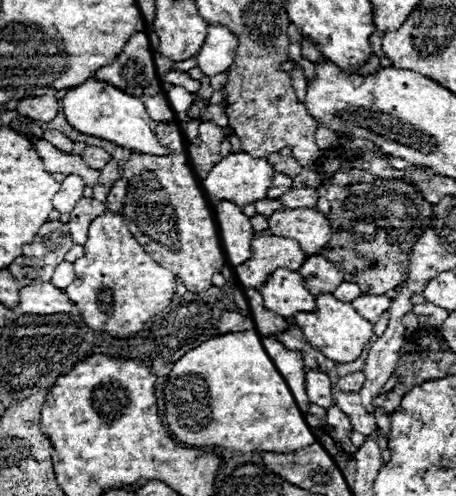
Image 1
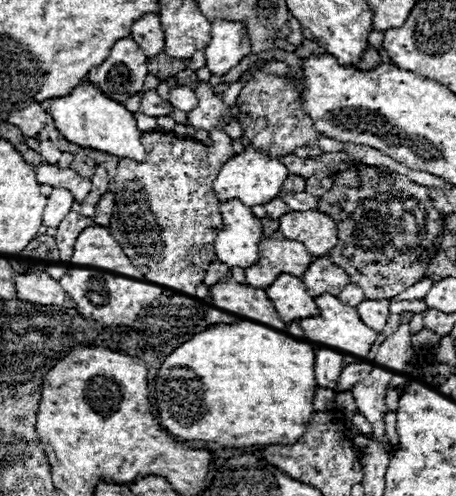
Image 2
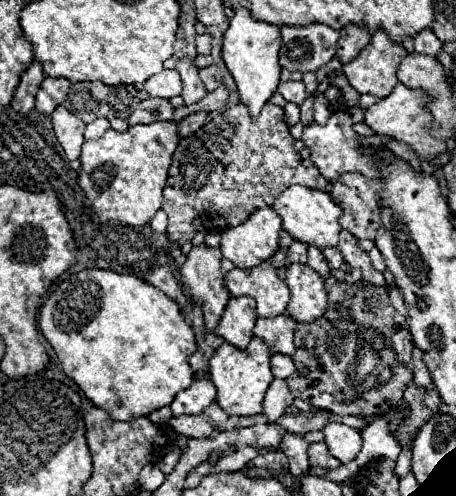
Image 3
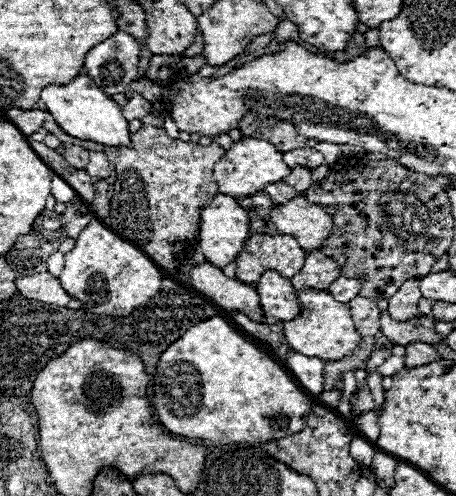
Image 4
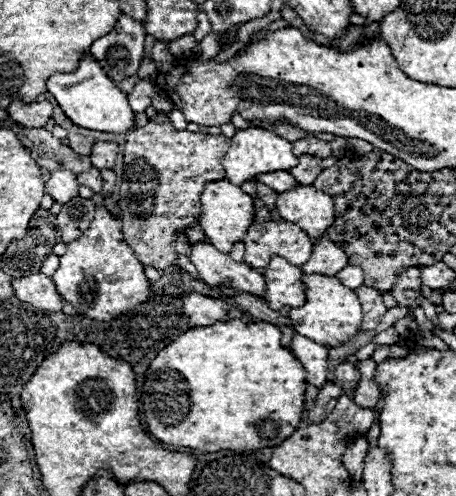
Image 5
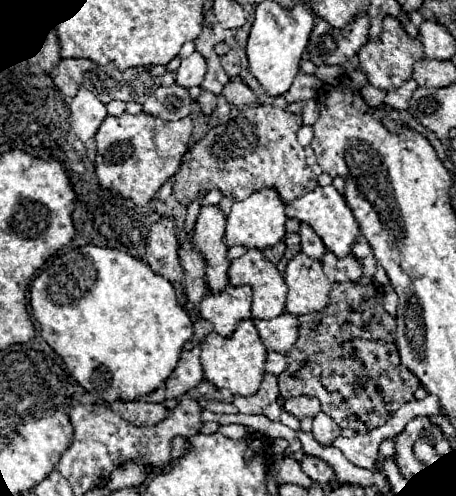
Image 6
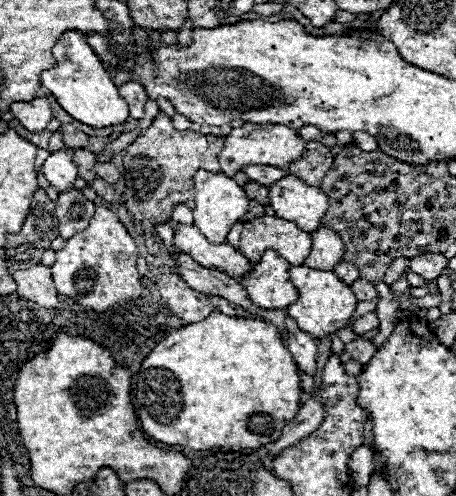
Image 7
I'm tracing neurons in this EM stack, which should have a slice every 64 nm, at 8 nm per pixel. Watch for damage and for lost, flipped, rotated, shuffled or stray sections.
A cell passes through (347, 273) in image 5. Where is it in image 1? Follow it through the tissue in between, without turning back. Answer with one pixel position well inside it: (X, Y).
(348, 292)

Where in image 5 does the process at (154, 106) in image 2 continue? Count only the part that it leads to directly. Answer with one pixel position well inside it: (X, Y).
(144, 91)

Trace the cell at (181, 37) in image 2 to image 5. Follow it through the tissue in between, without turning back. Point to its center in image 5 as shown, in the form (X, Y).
(171, 14)

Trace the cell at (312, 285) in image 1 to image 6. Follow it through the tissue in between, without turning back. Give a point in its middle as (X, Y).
(281, 334)

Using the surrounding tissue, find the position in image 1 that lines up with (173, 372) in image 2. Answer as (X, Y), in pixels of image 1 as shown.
(177, 377)

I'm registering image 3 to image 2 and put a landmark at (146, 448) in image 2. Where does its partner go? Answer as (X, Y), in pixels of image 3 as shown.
(16, 314)

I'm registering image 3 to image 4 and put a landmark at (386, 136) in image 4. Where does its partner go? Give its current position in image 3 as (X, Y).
(421, 299)

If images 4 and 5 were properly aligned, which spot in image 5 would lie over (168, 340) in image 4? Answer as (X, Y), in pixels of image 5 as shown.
(160, 349)

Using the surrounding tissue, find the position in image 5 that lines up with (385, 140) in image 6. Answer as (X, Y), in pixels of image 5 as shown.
(228, 58)

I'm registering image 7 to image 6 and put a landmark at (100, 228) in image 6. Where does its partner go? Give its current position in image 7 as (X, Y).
(139, 342)

